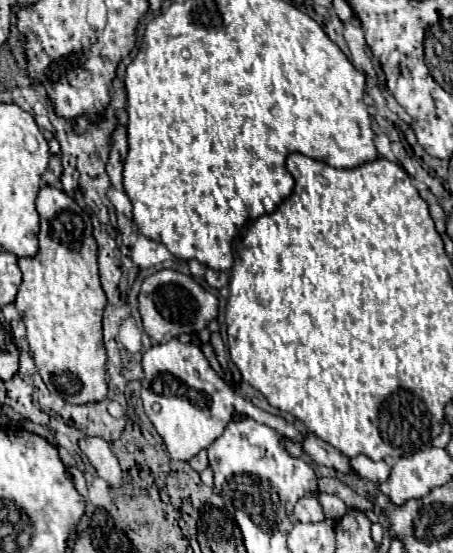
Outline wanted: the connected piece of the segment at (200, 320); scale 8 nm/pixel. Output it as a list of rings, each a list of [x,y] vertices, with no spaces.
[[[159,270],[147,276],[139,292],[143,328],[155,344],[165,344],[181,334],[197,334],[217,318],[217,296],[177,270]]]

